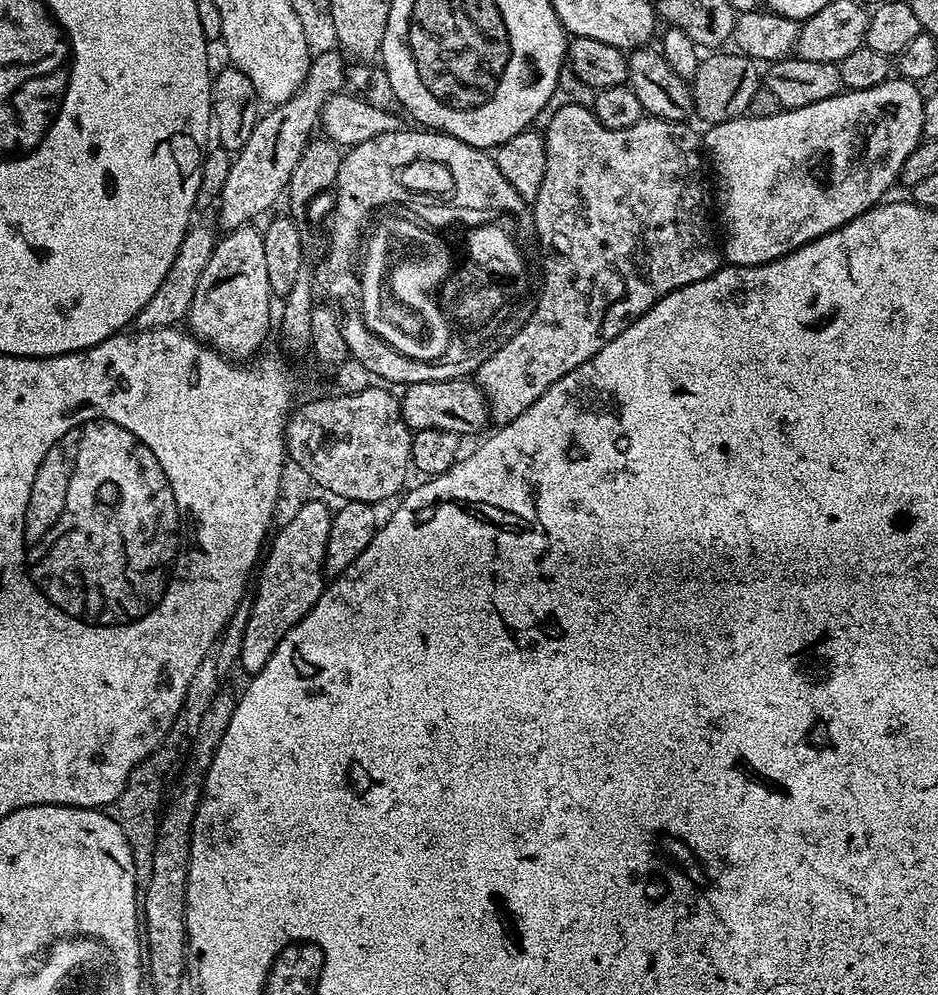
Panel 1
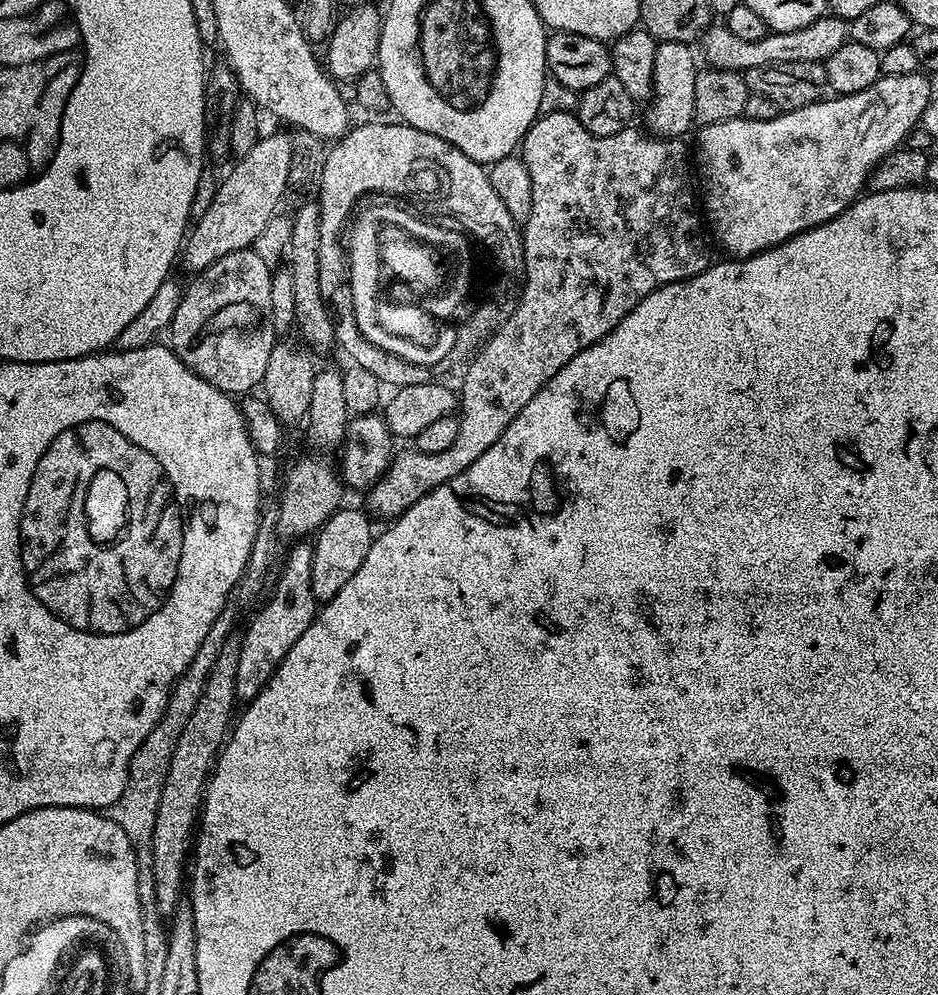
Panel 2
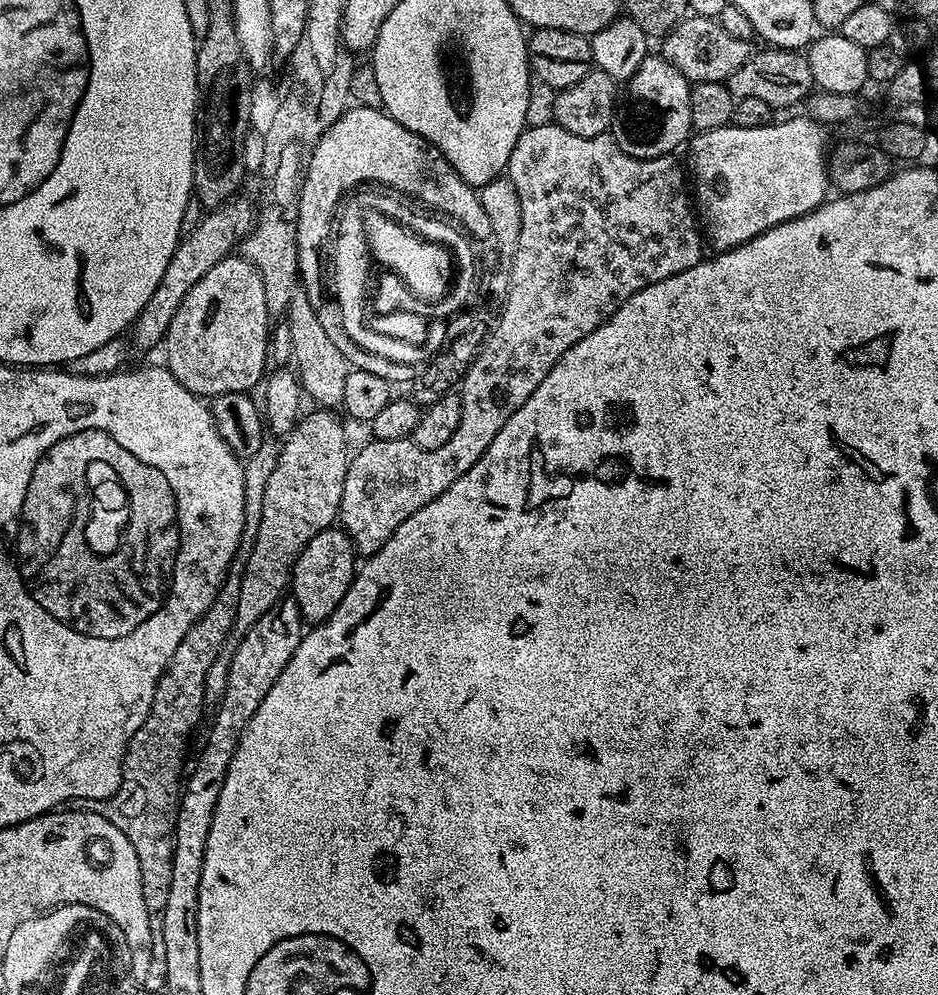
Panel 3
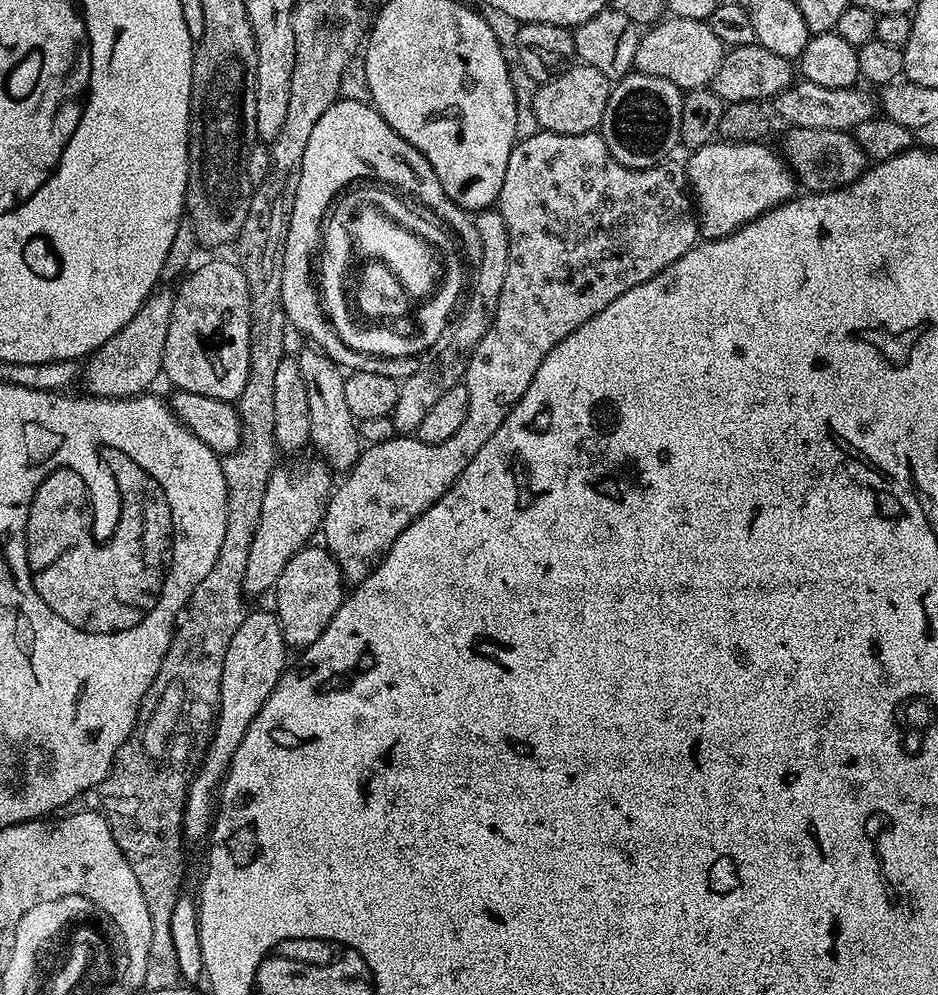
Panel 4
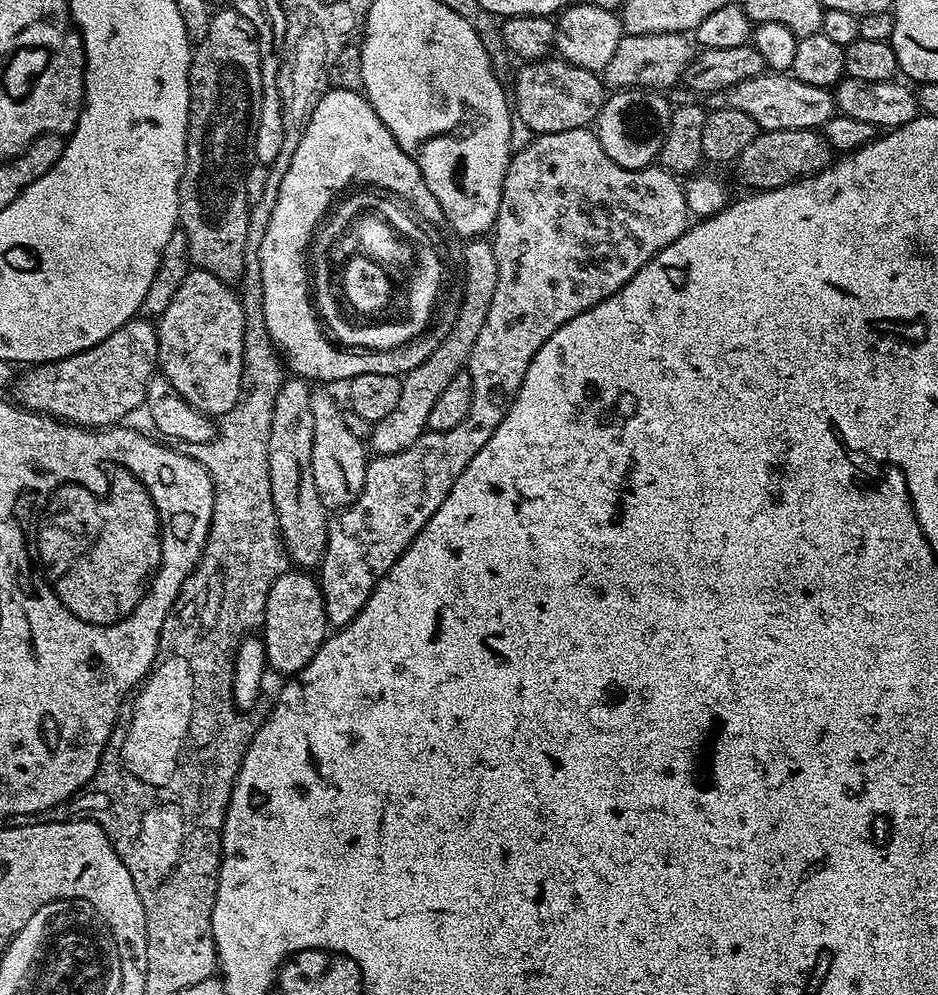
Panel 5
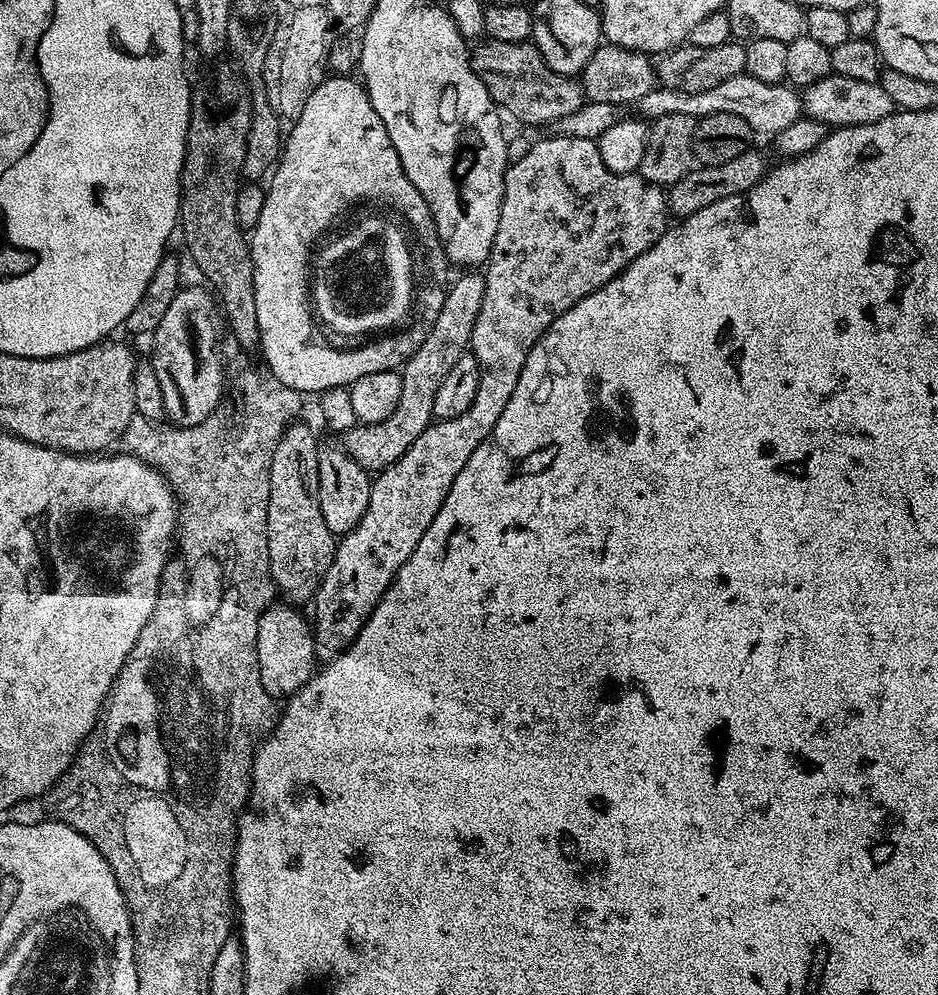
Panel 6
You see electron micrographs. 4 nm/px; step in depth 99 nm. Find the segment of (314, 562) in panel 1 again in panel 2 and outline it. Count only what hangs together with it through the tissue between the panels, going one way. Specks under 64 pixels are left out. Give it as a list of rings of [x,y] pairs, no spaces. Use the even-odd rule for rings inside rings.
[[[296,542],[289,548],[292,549],[280,568],[280,577],[272,588],[272,597],[259,605],[260,613],[249,622],[248,629],[242,632],[236,679],[236,698],[240,702],[256,699],[257,694],[270,682],[276,668],[286,658],[290,646],[294,646],[294,642],[298,642],[298,638],[306,634],[318,611],[318,601],[310,586],[312,544]]]

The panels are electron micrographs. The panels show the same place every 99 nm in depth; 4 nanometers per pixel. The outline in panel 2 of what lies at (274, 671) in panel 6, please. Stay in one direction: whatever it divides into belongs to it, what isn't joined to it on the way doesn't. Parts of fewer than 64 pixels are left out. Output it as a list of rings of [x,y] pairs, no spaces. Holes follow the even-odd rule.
[[[341,506],[335,514],[315,533],[312,544],[312,565],[310,566],[310,586],[314,590],[314,598],[318,602],[327,602],[354,578],[358,566],[362,566],[362,558],[370,550],[374,539],[373,521],[367,511],[359,512],[356,508]]]

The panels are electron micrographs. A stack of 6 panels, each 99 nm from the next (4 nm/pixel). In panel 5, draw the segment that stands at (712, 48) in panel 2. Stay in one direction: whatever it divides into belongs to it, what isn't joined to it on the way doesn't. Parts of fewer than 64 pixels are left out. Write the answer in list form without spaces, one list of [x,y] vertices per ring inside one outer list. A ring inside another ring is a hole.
[[[671,32],[662,35],[623,35],[614,56],[607,63],[602,76],[605,85],[612,90],[626,88],[650,88],[670,90],[683,77],[694,55],[691,39],[683,33]]]

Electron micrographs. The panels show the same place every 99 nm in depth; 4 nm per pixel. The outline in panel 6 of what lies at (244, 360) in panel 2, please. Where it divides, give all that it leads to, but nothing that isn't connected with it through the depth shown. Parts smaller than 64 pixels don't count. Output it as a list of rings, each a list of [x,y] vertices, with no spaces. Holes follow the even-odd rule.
[[[181,287],[170,310],[162,318],[158,330],[152,333],[154,374],[162,386],[165,417],[177,428],[198,426],[217,415],[216,407],[224,396],[224,356],[220,353],[222,312],[218,301],[207,287]]]

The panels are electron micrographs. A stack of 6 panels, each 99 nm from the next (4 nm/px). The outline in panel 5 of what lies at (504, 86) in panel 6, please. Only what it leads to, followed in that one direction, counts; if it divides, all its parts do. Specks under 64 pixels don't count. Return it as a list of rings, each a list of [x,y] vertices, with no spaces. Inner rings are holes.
[[[549,58],[537,60],[523,65],[524,69],[517,71],[510,92],[514,97],[515,115],[536,134],[546,132],[561,132],[562,130],[574,130],[575,128],[589,127],[600,115],[606,99],[605,81],[597,73],[590,70],[582,70],[578,66],[568,63],[567,60]]]

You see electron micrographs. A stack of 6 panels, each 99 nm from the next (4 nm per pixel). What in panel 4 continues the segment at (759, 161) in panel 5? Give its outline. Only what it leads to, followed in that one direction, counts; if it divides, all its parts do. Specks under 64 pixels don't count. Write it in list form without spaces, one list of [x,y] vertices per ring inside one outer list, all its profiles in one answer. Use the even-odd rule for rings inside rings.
[[[795,126],[787,129],[784,141],[778,144],[782,159],[788,165],[795,183],[800,184],[805,193],[832,192],[836,188],[845,188],[864,175],[869,167],[868,155],[858,146],[851,131],[838,129],[812,129]]]

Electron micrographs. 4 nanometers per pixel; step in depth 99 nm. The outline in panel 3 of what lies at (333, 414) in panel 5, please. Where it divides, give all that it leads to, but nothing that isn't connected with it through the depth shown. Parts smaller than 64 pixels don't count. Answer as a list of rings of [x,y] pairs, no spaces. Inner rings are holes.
[[[297,286],[292,292],[286,323],[290,326],[294,368],[303,388],[303,395],[308,398],[312,396],[313,405],[329,410],[339,409],[339,404],[345,403],[346,400],[346,382],[350,365],[346,362],[346,358],[342,358],[341,352],[334,347],[333,340],[328,337],[325,328],[318,322],[318,314],[314,314],[314,306],[310,306],[303,287]]]

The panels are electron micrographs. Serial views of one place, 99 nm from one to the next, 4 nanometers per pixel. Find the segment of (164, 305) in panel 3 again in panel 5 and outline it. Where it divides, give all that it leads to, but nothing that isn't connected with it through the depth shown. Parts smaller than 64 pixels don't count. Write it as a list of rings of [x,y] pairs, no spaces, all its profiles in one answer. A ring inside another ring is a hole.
[[[148,318],[127,320],[114,334],[102,338],[100,344],[90,346],[73,356],[67,356],[51,364],[38,364],[21,371],[14,381],[15,403],[31,412],[40,412],[44,416],[53,416],[66,424],[76,424],[79,428],[110,428],[121,423],[123,416],[131,414],[135,408],[144,408],[146,386],[157,371],[158,354],[157,325]]]

